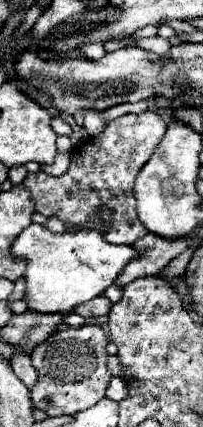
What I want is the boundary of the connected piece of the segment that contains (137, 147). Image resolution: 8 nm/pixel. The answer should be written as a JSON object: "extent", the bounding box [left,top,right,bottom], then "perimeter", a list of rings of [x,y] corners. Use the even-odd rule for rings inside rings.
{"extent":[24,110,166,246],"perimeter":[[[154,110],[116,118],[102,134],[98,134],[98,138],[88,138],[74,148],[70,168],[62,176],[54,178],[46,172],[26,176],[24,186],[32,192],[36,212],[44,214],[46,218],[60,218],[68,232],[80,228],[102,230],[104,240],[110,244],[130,246],[132,242],[144,238],[148,230],[136,218],[132,186],[138,170],[150,160],[150,154],[162,140],[164,132],[166,120]],[[100,208],[108,208],[112,212],[112,224],[108,228],[98,216]]]}

